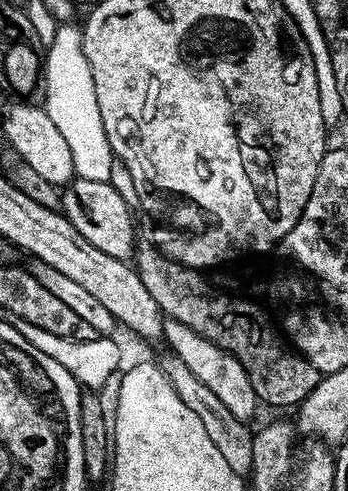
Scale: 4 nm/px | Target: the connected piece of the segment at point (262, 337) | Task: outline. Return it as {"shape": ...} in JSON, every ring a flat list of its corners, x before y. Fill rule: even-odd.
{"shape":[[148,245,136,251,135,265,147,292,155,296,155,304,159,304,162,315,179,324,187,324,187,328,199,332,199,336,237,357,264,405,266,402,269,406,300,406,323,376,296,349,288,345,273,346,273,330,264,312,257,307,258,303,214,288,204,278,204,273,179,264,161,253,156,245]]}

